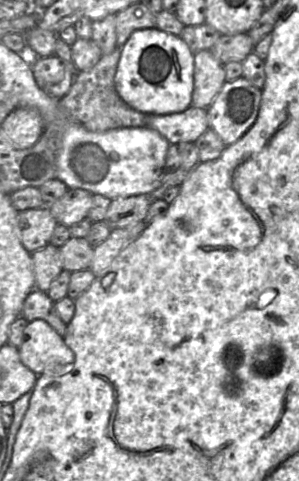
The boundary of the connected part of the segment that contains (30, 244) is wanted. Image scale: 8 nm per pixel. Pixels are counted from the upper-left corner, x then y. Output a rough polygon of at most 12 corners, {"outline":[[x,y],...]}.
{"outline":[[48,206],[18,212],[31,254],[50,243],[58,222]]}

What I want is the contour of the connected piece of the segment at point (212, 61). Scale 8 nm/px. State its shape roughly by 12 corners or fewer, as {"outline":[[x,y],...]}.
{"outline":[[210,50],[194,54],[191,106],[208,109],[225,82]]}

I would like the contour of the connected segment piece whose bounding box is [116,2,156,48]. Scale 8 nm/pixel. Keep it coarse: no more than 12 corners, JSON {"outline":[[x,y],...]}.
{"outline":[[141,2],[116,14],[118,47],[135,30],[155,27],[156,14]]}

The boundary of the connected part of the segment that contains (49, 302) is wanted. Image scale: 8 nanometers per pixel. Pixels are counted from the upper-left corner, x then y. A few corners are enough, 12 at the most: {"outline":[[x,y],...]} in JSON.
{"outline":[[34,289],[21,315],[29,322],[45,320],[64,338],[67,324],[55,302]]}

